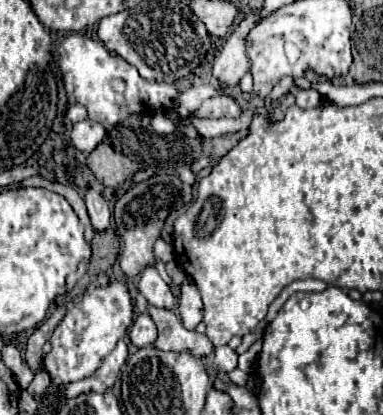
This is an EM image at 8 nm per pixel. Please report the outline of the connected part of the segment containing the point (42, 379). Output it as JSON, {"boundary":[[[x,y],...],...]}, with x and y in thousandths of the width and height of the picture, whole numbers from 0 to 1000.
{"boundary":[[[107,889],[97,904],[91,904],[91,913],[86,913],[86,923],[76,928],[76,947],[81,952],[107,952],[107,947],[117,947],[117,937],[133,928],[133,913],[128,913],[128,899],[117,894],[117,889]]]}

